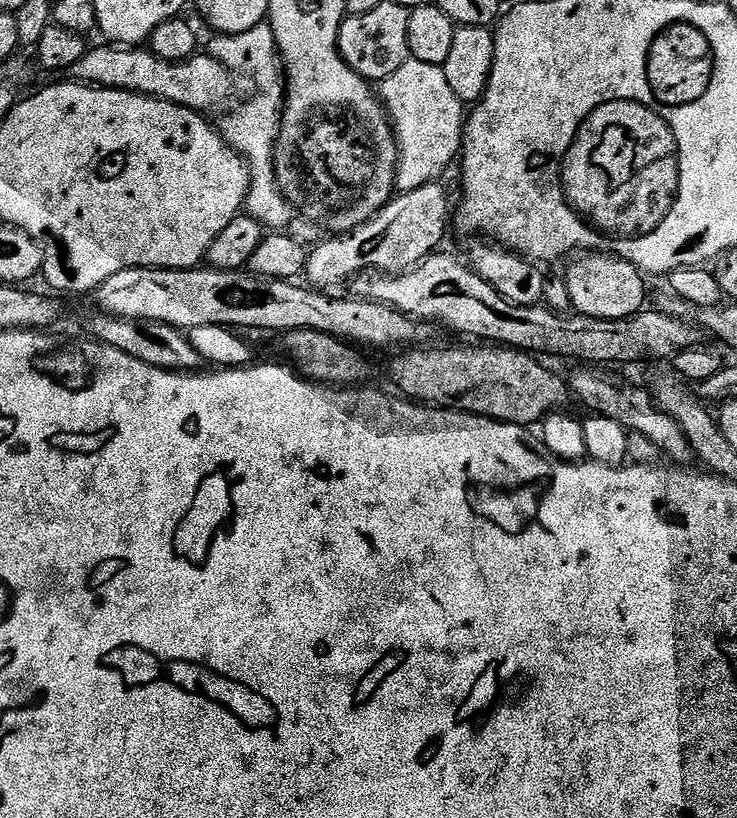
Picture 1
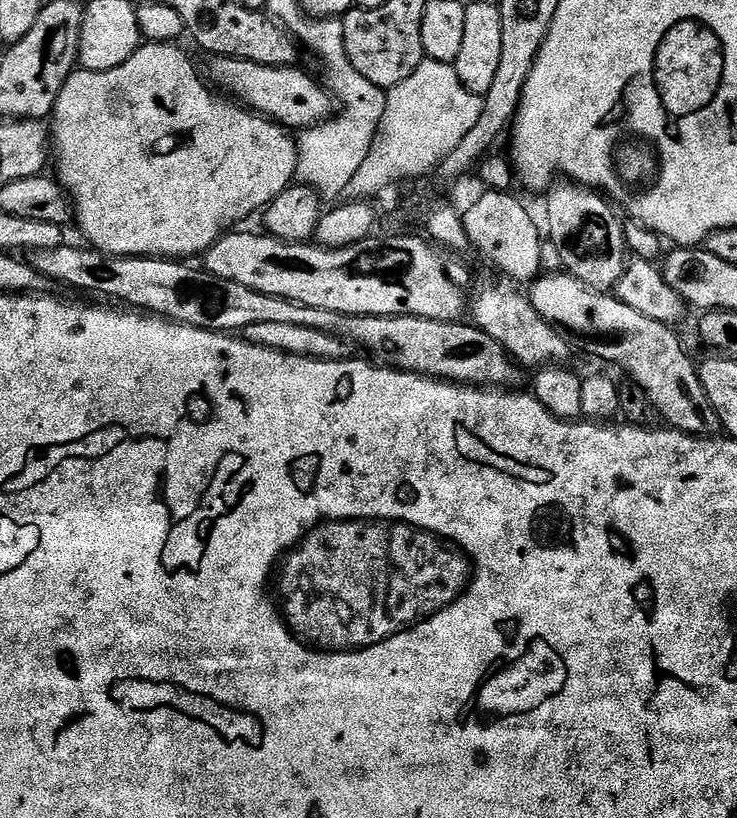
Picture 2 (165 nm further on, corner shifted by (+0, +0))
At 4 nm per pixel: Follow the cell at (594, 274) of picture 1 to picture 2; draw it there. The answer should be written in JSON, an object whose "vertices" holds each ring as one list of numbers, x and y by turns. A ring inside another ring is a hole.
{"vertices":[[572,182,565,185,565,188,553,187,547,193,547,239,552,240,554,246,558,246,564,268,572,271,578,279,593,284,596,287,593,289,596,290,603,289,600,288,603,284,615,285,626,267,626,245,621,217,618,218,612,213,613,205,599,191,577,186]]}

